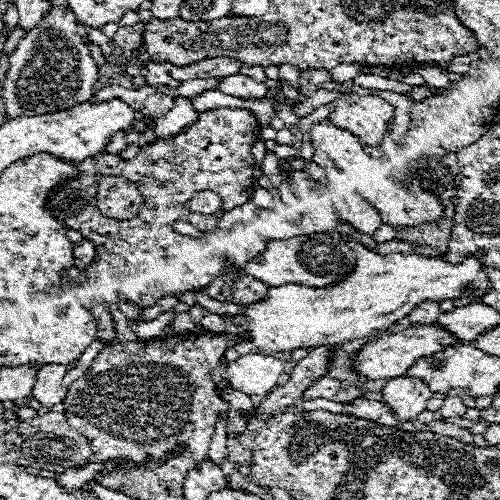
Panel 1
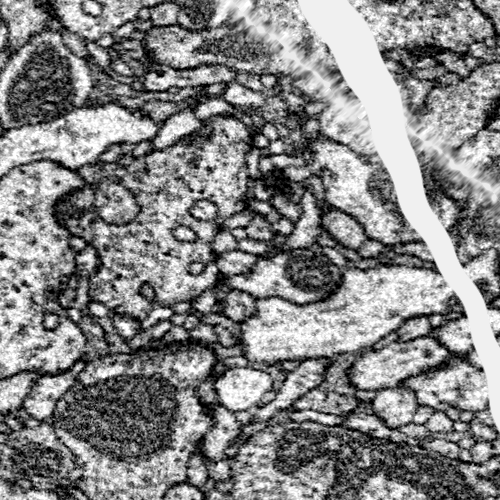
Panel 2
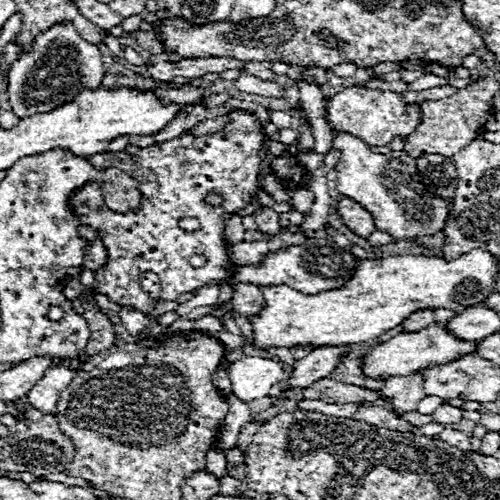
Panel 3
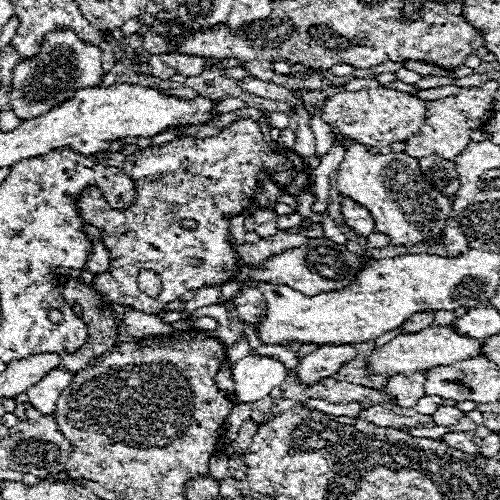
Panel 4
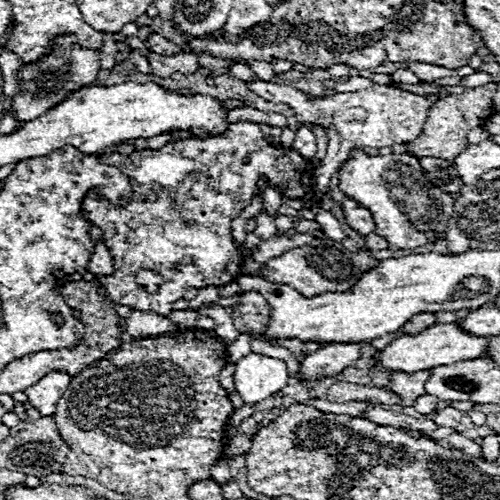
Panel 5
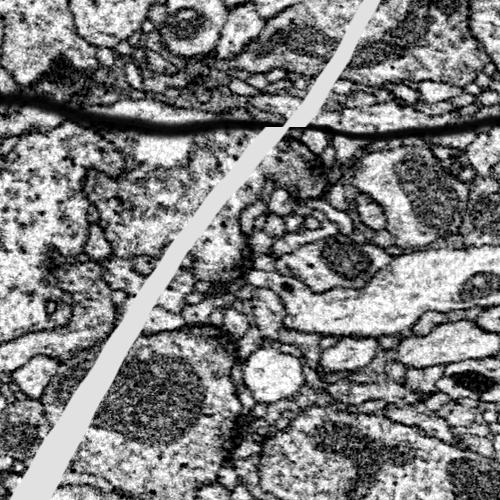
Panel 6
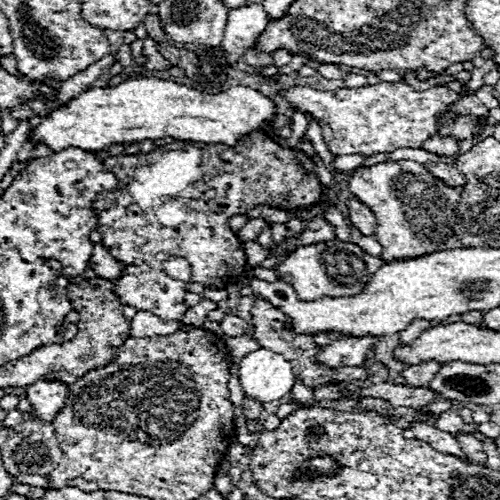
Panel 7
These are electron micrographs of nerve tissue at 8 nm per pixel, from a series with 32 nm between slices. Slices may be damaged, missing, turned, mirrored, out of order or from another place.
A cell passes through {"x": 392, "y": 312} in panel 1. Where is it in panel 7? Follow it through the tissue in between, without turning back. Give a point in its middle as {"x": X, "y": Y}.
{"x": 454, "y": 281}

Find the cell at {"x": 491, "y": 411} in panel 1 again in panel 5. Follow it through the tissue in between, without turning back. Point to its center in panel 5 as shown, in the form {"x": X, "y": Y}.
{"x": 495, "y": 420}

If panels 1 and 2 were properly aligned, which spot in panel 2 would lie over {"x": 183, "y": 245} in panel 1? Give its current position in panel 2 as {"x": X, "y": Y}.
{"x": 183, "y": 249}

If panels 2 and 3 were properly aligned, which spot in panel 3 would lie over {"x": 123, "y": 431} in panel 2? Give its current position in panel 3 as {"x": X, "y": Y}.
{"x": 134, "y": 419}

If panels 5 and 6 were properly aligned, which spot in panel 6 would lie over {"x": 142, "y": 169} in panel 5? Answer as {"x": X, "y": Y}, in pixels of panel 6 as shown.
{"x": 139, "y": 145}

